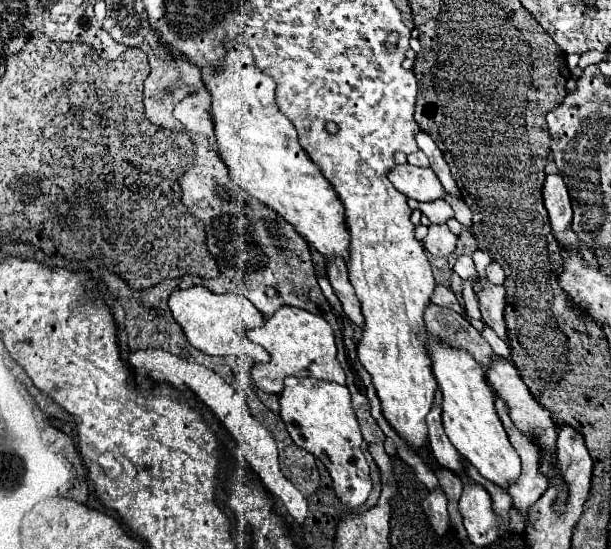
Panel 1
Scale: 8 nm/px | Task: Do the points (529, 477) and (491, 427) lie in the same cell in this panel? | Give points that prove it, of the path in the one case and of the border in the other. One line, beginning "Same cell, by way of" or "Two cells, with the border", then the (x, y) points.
Two cells, with the border (495, 398), (495, 408), (498, 417), (503, 423), (512, 447), (514, 447), (521, 459), (520, 477), (507, 490)

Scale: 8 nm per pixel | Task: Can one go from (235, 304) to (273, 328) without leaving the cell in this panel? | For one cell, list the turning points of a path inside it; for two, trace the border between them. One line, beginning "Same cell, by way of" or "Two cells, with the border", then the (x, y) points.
Two cells, with the border (265, 318), (265, 323), (261, 327), (250, 329), (247, 334), (254, 343), (262, 346), (270, 354), (270, 362), (266, 363)

